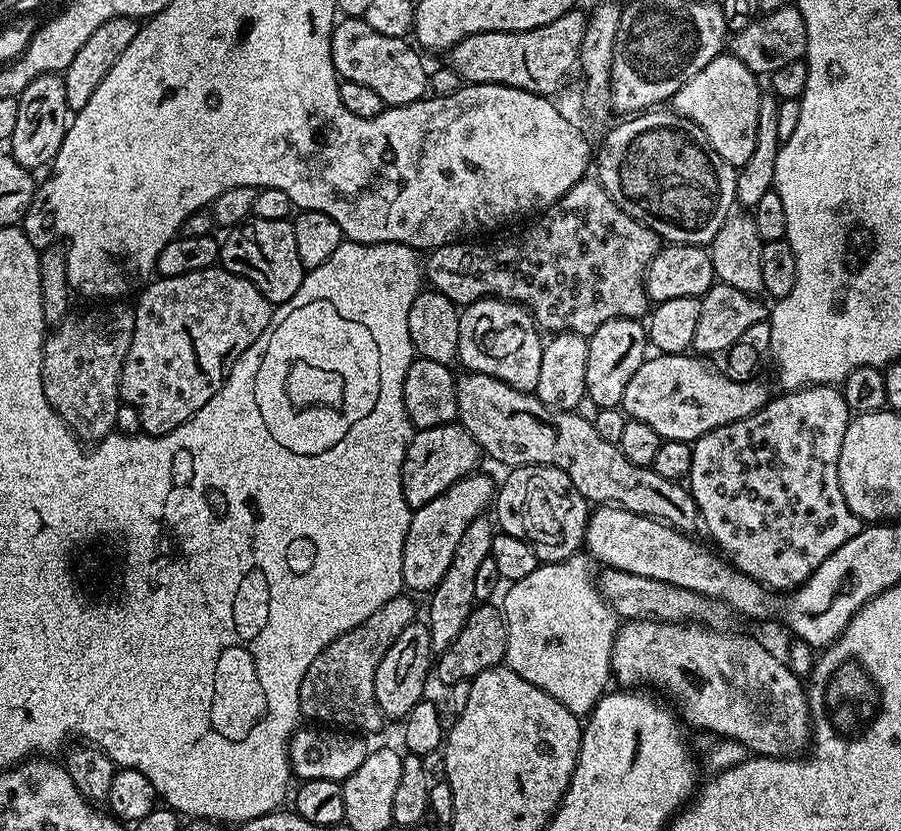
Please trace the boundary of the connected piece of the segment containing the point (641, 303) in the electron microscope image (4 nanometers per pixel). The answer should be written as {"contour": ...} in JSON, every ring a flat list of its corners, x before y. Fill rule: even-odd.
{"contour":[[585,178,578,181,574,186,570,186,570,190,566,195,557,204,553,204,551,208,547,209,541,216,544,217,541,220,534,221,521,236,512,236,509,240,496,240,493,244,457,242,454,244,443,244,441,248,431,249,427,253,428,260,426,256,427,283,433,289,447,296,447,298,452,299,457,306,473,304,476,300,486,300,489,298,511,300,514,304,523,304,531,312,532,318,536,321,537,325,541,329,549,328,549,333,552,334,558,332,577,332,579,336,589,337,594,330,598,330,598,326,602,326,602,322,610,322,618,318,634,320,643,317,649,311,650,301,648,291,644,289,644,272,650,266,650,262,654,259,657,252,660,251,662,241,654,230,650,230,645,224,638,223,634,218,630,218,630,214,623,212,610,198,610,194,606,194,606,190,601,186,599,179,592,178,591,180,591,178]]}

